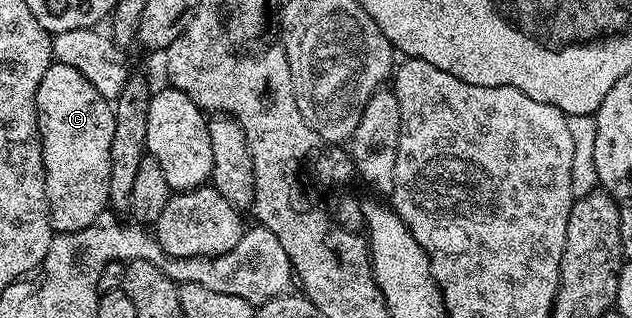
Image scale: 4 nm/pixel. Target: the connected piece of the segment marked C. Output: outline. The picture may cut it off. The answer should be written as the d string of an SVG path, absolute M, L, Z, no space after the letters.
M55 61L52 62L49 69L45 69L45 77L41 77L41 85L37 85L37 97L35 98L35 108L37 109L37 121L39 122L39 140L41 141L41 149L43 150L43 168L45 169L45 193L47 194L47 204L49 205L49 213L51 214L51 230L55 233L64 231L80 231L89 225L93 225L97 221L99 215L104 214L108 210L109 204L109 145L113 145L113 113L114 106L105 97L101 97L101 93L97 93L97 89L93 89L93 85L89 85L89 81L85 81L85 77L81 77L81 73L77 73L77 69L73 69L71 65Z

